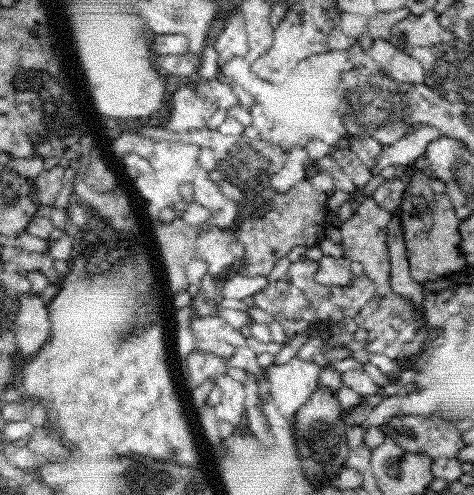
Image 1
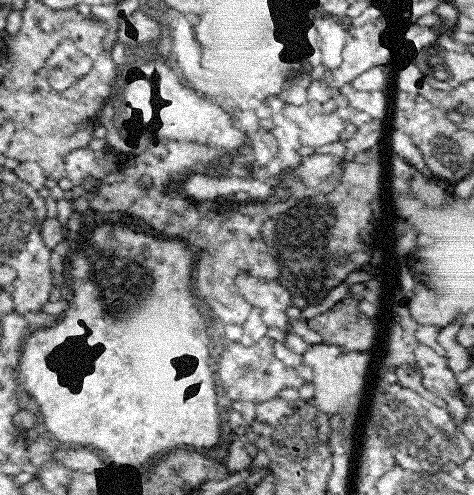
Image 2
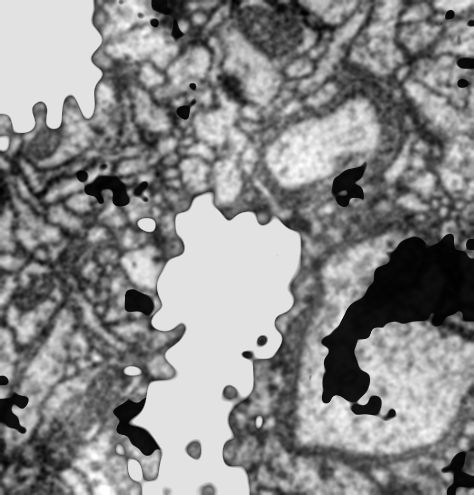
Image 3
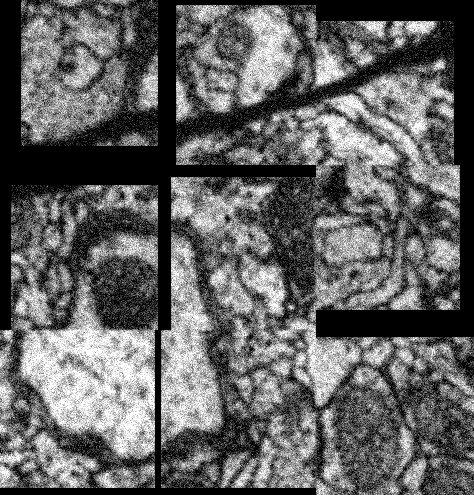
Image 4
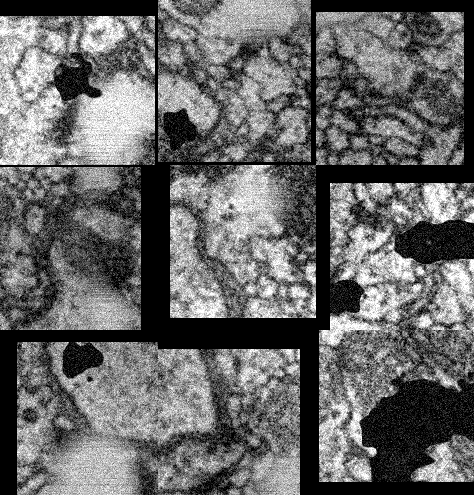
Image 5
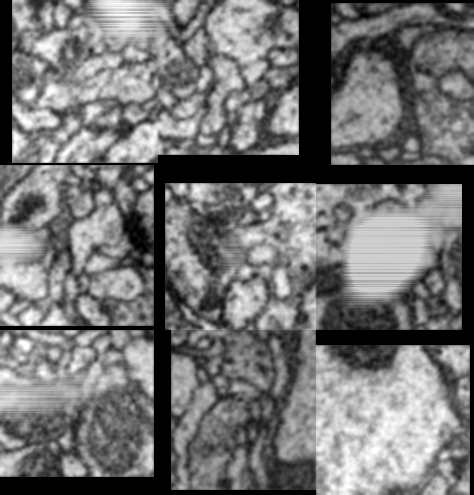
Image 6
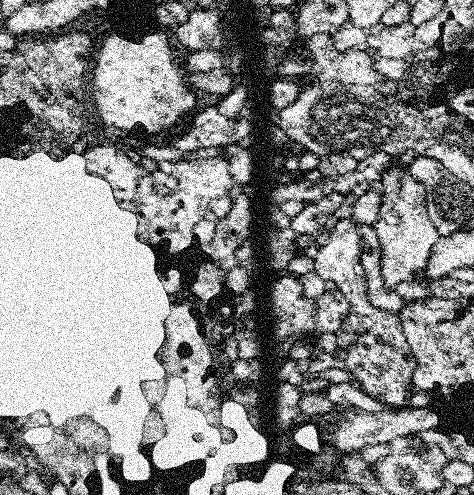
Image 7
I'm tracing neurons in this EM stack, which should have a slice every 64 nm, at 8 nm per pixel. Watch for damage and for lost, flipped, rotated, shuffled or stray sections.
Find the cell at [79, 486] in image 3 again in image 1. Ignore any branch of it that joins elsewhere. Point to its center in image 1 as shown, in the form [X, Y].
[349, 479]

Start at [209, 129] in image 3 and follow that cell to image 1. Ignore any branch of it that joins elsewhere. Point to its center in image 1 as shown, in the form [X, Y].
[278, 133]

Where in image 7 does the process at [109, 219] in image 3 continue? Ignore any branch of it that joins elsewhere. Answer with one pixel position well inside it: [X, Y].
[364, 213]

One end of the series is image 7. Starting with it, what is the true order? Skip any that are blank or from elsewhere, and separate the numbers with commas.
7, 1, 6, 4, 2, 5, 3

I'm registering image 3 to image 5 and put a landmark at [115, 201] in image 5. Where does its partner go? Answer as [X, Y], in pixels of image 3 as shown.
[369, 229]

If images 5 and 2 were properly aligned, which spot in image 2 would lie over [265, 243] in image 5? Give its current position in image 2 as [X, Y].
[259, 290]

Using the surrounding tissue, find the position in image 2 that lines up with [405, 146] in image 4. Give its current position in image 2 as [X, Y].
[408, 152]

